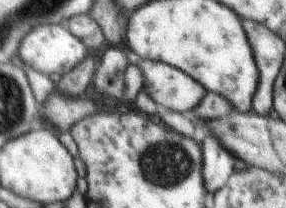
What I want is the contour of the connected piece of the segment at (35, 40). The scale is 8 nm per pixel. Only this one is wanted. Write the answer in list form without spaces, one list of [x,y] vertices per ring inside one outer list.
[[[59,24],[36,25],[32,31],[26,33],[19,41],[19,49],[16,58],[24,61],[29,69],[32,69],[43,75],[61,75],[73,70],[76,65],[82,63],[90,51],[88,47],[79,41],[74,35],[71,35],[65,27]]]

